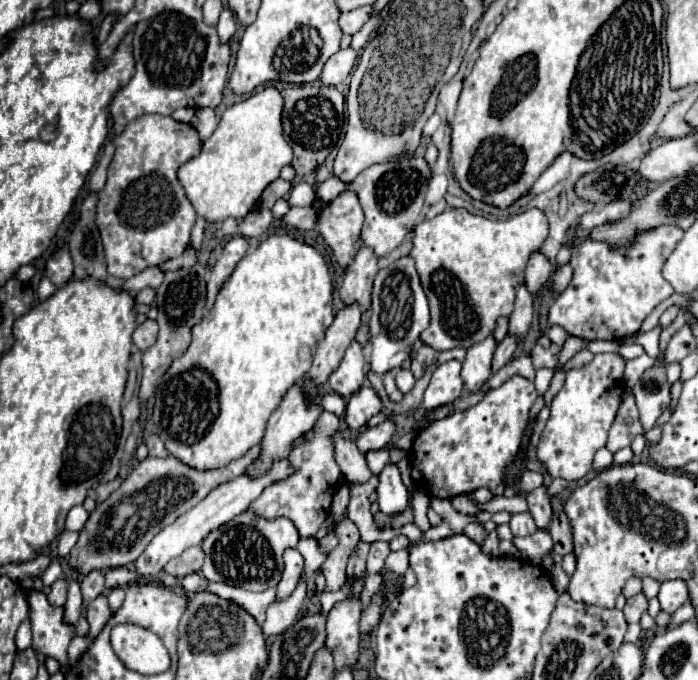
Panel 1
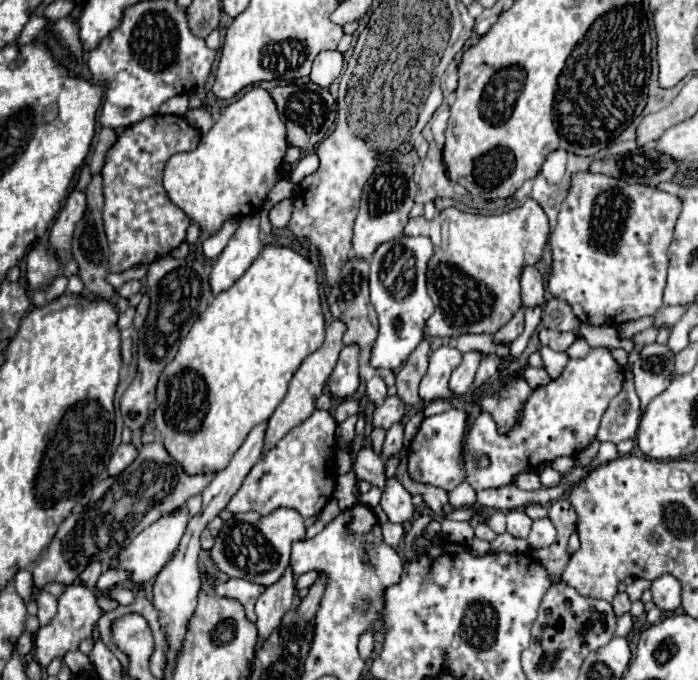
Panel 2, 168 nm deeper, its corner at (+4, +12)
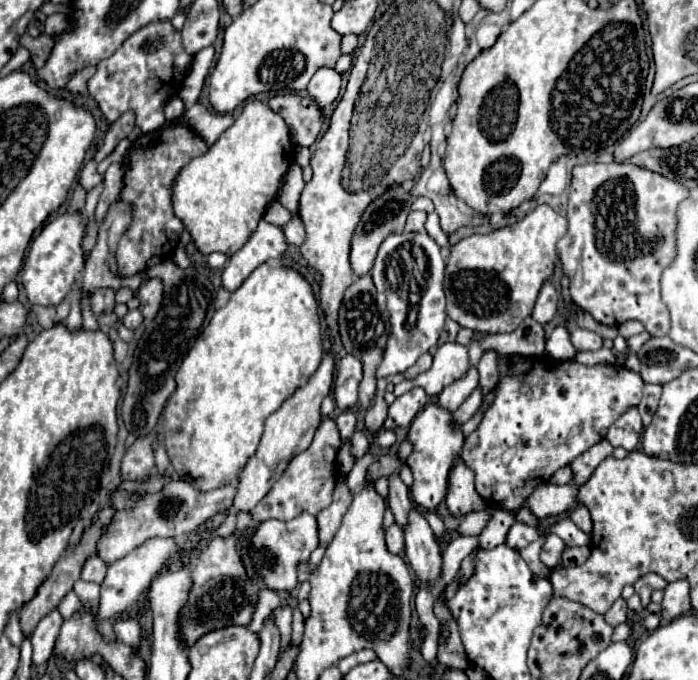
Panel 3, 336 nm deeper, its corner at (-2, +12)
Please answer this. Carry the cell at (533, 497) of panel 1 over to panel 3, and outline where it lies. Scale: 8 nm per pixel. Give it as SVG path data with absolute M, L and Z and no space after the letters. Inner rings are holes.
M549 534L547 540L545 540L545 544L543 544L543 550L541 550L541 560L543 560L543 564L545 564L547 568L557 566L559 560L561 560L563 548L565 548L563 540L561 540L557 534Z

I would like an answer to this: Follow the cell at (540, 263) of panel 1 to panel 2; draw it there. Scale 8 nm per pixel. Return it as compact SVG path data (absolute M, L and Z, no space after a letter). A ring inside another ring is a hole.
M535 266L525 268L523 278L521 278L521 296L523 296L523 306L543 306L545 302L545 286L539 270Z

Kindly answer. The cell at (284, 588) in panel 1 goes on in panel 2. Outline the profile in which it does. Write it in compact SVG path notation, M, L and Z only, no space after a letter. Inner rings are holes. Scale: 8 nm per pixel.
M287 568L285 576L259 596L255 604L257 614L255 626L259 630L259 640L267 640L269 634L281 624L283 614L291 608L293 592L295 592L295 580L291 568Z

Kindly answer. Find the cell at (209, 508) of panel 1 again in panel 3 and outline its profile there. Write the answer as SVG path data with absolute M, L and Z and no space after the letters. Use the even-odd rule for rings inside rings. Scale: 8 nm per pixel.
M155 538L155 540L147 540L147 544L141 544L139 548L131 550L127 556L123 556L123 560L117 560L115 564L111 564L107 570L107 576L101 584L101 598L99 598L99 610L97 610L99 616L111 618L115 614L129 612L137 604L139 596L143 596L149 590L153 578L161 572L165 562L173 554L177 554L177 550L179 550L179 540Z

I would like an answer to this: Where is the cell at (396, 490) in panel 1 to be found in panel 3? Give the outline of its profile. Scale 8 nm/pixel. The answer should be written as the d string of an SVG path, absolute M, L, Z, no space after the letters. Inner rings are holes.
M411 508L409 516L407 516L407 524L403 526L403 534L405 534L405 546L407 546L405 554L409 558L409 564L415 572L415 576L421 578L423 584L433 584L441 574L441 556L439 556L441 548L435 542L433 532L431 532L431 528L429 528L429 524L427 524L427 520L419 508Z

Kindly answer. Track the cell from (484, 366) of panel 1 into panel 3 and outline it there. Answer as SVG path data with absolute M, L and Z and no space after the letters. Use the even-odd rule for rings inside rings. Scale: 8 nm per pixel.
M471 366L469 372L463 378L459 378L455 384L447 386L439 394L437 404L451 410L451 412L455 412L455 408L459 408L459 404L477 388L477 384L479 384L479 370L475 366Z

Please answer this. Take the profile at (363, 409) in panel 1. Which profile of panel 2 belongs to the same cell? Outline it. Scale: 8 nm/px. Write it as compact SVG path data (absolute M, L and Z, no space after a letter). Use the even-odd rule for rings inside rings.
M353 398L343 400L343 402L337 406L337 410L335 410L335 420L337 420L337 422L343 422L345 418L353 416L353 414L357 412L357 408L359 408L359 402L357 402L357 400L353 400Z

